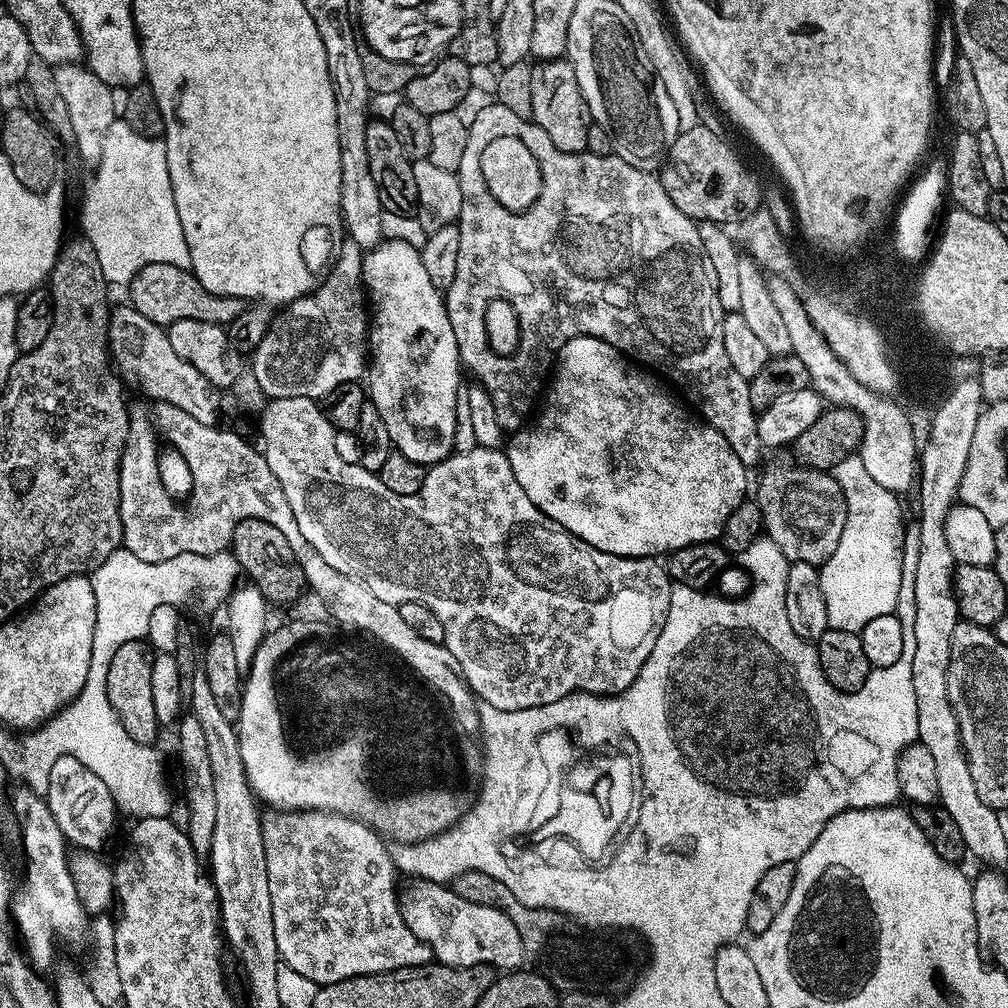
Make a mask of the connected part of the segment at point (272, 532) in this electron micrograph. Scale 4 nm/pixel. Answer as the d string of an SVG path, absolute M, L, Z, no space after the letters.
M258 518L238 522L232 535L230 551L239 562L241 573L245 577L249 576L252 579L249 581L273 605L292 604L306 592L302 566L278 526L270 526L270 522Z

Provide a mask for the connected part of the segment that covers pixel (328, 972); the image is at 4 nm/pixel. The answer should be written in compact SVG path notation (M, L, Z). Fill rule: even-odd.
M272 810L263 817L260 825L262 842L266 850L266 874L270 878L270 906L274 910L274 942L278 942L278 954L281 961L290 969L298 970L302 978L310 978L317 986L342 982L346 978L355 976L369 976L379 972L389 972L399 968L413 968L423 964L433 963L432 948L429 944L422 944L420 940L406 926L404 916L400 912L401 897L396 896L396 863L392 860L392 853L385 837L374 828L349 816L342 816L338 812L318 812L315 810Z

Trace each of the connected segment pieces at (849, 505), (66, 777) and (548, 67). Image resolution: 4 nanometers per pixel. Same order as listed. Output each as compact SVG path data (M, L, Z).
M859 454L842 458L830 469L830 474L838 482L848 513L838 550L819 569L822 598L826 598L829 628L858 634L866 622L896 611L902 586L906 519L900 509L901 497L870 478Z
M63 756L54 762L48 779L46 799L50 814L54 814L54 822L58 822L58 830L62 830L69 845L80 850L100 850L111 838L118 817L116 799L110 794L106 782L102 782L94 770L86 770L78 758Z
M567 58L542 60L533 67L530 78L530 102L534 102L532 120L538 126L542 126L546 134L550 134L550 142L554 142L558 150L585 151L587 128L594 121L586 106L586 98L582 98L582 90L578 86L574 66Z

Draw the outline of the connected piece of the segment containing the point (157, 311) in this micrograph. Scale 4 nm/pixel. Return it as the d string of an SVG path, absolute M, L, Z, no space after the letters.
M154 262L138 270L131 284L127 285L126 292L132 299L129 300L131 307L136 308L138 314L142 314L142 318L150 318L150 322L161 326L182 322L182 318L195 318L198 322L232 326L239 321L236 319L246 308L245 301L239 300L236 296L219 296L206 290L206 286L198 282L191 270L162 262Z

